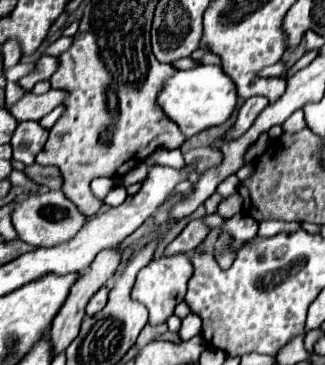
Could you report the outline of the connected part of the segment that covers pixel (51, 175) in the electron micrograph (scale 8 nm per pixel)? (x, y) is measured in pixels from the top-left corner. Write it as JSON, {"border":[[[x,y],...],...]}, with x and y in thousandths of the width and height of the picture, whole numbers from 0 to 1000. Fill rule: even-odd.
{"border":[[[89,452],[71,463],[71,474],[114,507],[138,507],[151,518],[188,518],[182,463],[175,458],[126,458],[126,452]]]}

